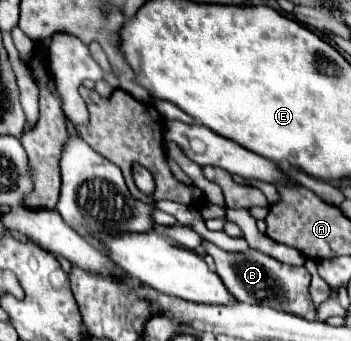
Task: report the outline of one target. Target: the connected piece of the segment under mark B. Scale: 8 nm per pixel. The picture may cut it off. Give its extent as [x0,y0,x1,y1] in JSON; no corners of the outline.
[202,240,316,320]

